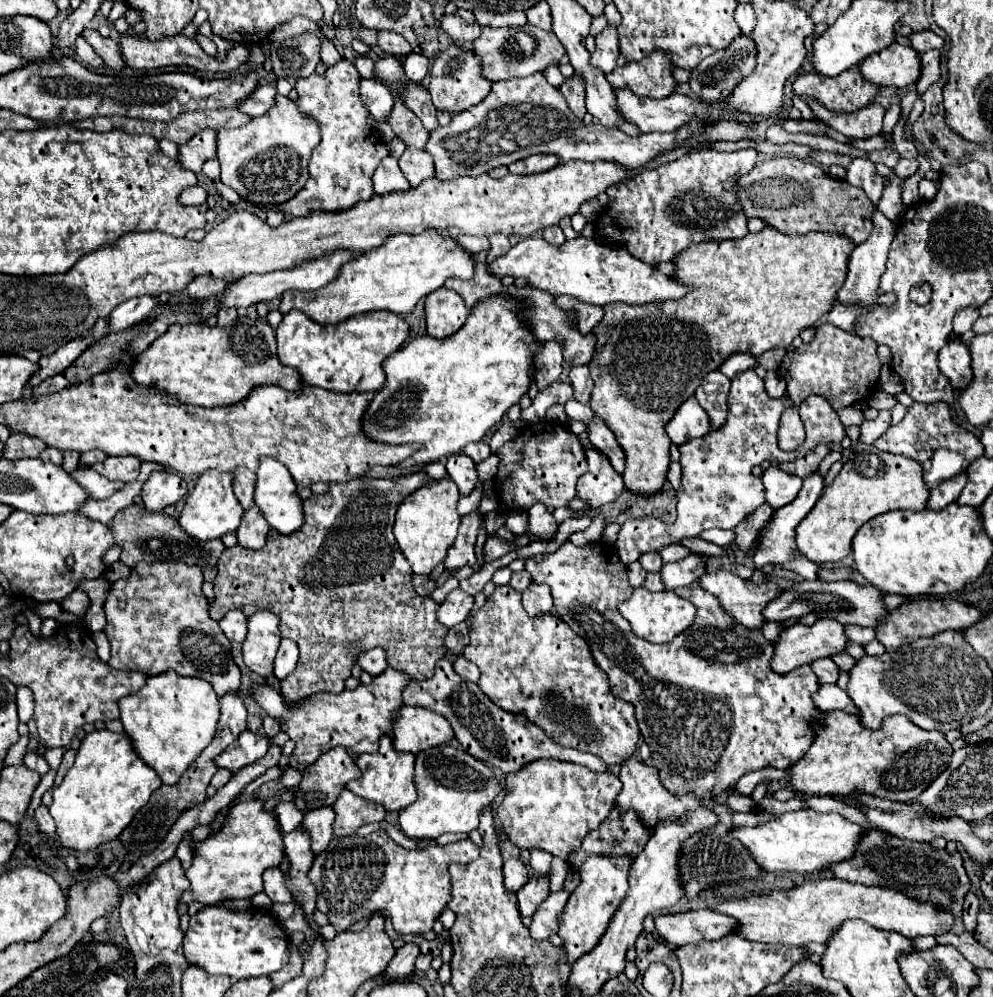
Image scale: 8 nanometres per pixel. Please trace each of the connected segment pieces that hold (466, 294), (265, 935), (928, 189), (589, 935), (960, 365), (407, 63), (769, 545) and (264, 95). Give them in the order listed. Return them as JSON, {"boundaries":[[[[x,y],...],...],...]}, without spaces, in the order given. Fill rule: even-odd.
{"boundaries":[[[[477,265],[475,269],[475,277],[471,281],[459,281],[459,279],[447,279],[445,281],[445,287],[451,289],[451,291],[457,291],[465,305],[471,309],[473,305],[477,305],[479,301],[485,301],[487,297],[493,297],[493,295],[505,295],[507,289],[503,287],[503,283],[497,279],[497,277],[491,277],[487,273],[485,267]]],[[[213,905],[213,907],[203,907],[197,915],[191,917],[189,929],[183,937],[183,947],[185,947],[185,957],[191,965],[203,967],[207,973],[219,973],[219,975],[229,975],[231,981],[241,981],[249,977],[261,977],[269,975],[271,971],[279,971],[287,965],[289,961],[289,935],[285,927],[277,921],[271,909],[263,907],[251,907],[245,911],[231,909],[225,905]]],[[[921,179],[919,181],[919,199],[921,201],[927,201],[927,199],[933,199],[937,193],[937,183],[929,181],[929,179]]],[[[589,857],[579,871],[581,883],[571,893],[567,905],[559,913],[557,935],[563,939],[563,949],[567,953],[567,965],[573,967],[579,957],[589,953],[597,941],[603,937],[609,919],[627,891],[627,873],[631,867],[629,857]]],[[[953,337],[939,351],[939,371],[951,381],[953,389],[963,389],[971,381],[969,349],[959,337]]],[[[409,53],[403,61],[403,67],[411,81],[423,81],[423,77],[429,71],[429,59],[423,55],[417,55],[417,53]]],[[[815,471],[815,473],[811,473],[811,475],[807,475],[807,477],[803,479],[803,487],[801,487],[797,499],[791,501],[791,505],[785,505],[783,509],[777,509],[777,511],[775,511],[773,519],[769,521],[769,525],[761,531],[759,545],[757,545],[755,555],[753,555],[755,569],[761,569],[765,563],[779,563],[779,565],[783,565],[785,569],[795,571],[795,573],[801,575],[803,579],[813,581],[815,577],[819,577],[821,565],[815,565],[815,561],[807,561],[807,557],[803,557],[803,555],[797,551],[797,547],[795,547],[795,527],[797,527],[799,521],[813,509],[813,505],[815,505],[815,501],[819,499],[823,487],[825,487],[825,479],[823,479],[823,475],[821,475],[819,471]]],[[[275,85],[257,87],[255,93],[251,93],[251,97],[247,97],[247,101],[241,101],[237,109],[239,109],[241,113],[251,115],[251,117],[263,115],[263,113],[267,113],[267,109],[273,105],[273,97],[275,97],[275,93],[277,93]]]]}

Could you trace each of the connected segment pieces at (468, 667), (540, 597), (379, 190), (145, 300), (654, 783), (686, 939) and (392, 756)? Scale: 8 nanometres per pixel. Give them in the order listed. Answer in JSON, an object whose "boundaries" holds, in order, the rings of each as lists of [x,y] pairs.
{"boundaries":[[[[457,655],[453,667],[455,667],[455,671],[457,671],[463,679],[467,679],[467,681],[475,681],[475,683],[479,681],[479,669],[477,669],[477,665],[471,663],[471,661],[465,661],[463,655]]],[[[533,583],[523,591],[523,609],[527,611],[527,615],[531,617],[543,615],[549,613],[551,607],[553,607],[553,599],[551,599],[551,589],[547,589],[547,585]]],[[[385,157],[379,167],[375,169],[373,175],[373,185],[375,185],[375,195],[383,195],[389,191],[405,191],[409,189],[409,181],[403,177],[397,159],[393,157]]],[[[135,297],[131,301],[123,301],[123,305],[117,305],[109,315],[109,333],[129,329],[159,305],[161,303],[155,297]]],[[[627,757],[627,759],[623,761],[619,779],[621,779],[621,783],[623,783],[623,789],[621,789],[621,793],[617,795],[617,805],[621,805],[625,811],[635,809],[649,829],[655,827],[655,823],[657,823],[659,817],[679,817],[679,815],[683,815],[683,811],[689,811],[691,807],[695,809],[695,807],[699,805],[691,795],[681,797],[681,799],[679,799],[679,797],[673,797],[673,795],[661,785],[657,769],[647,767],[645,763],[637,761],[635,757]]],[[[711,909],[675,913],[675,915],[657,915],[655,927],[669,945],[697,943],[703,939],[721,939],[733,933],[735,919],[729,915],[715,913]]],[[[389,735],[381,737],[377,753],[363,753],[363,755],[359,755],[359,759],[355,763],[361,769],[361,779],[347,783],[347,789],[353,791],[355,795],[383,805],[385,811],[401,811],[417,799],[417,791],[415,791],[415,785],[413,785],[415,755],[395,751]]]]}

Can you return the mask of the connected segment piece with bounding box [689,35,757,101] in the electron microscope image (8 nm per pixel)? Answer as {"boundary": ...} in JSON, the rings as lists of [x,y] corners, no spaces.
{"boundary":[[[745,35],[737,37],[727,49],[721,49],[713,55],[709,55],[707,59],[703,59],[695,69],[691,69],[691,79],[689,79],[689,87],[691,91],[707,101],[717,101],[721,95],[727,95],[745,75],[749,75],[755,67],[755,43],[751,39],[747,39]]]}

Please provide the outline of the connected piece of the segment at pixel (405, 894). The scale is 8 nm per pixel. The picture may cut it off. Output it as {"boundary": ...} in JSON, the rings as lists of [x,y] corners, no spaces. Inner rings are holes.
{"boundary":[[[383,831],[357,839],[353,835],[333,839],[323,853],[319,853],[311,865],[311,881],[317,889],[317,909],[329,917],[329,923],[337,931],[349,929],[355,919],[363,919],[373,911],[387,911],[393,921],[393,929],[399,935],[427,933],[433,929],[435,919],[447,907],[451,899],[449,863],[469,863],[479,855],[479,847],[469,839],[449,843],[443,847],[403,849]]]}

